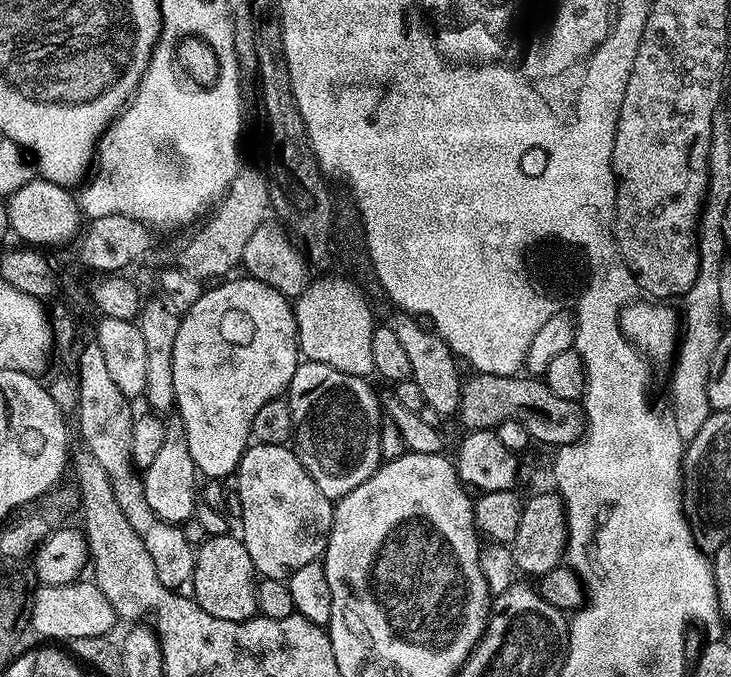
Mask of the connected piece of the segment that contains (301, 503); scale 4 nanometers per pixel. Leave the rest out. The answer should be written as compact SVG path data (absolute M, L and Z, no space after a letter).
M253 443L245 448L240 457L240 467L234 473L235 480L236 492L240 495L240 524L244 527L242 539L250 554L250 562L261 577L287 581L294 570L323 557L332 529L334 504L325 498L318 486L314 486L314 480L291 447L283 444Z

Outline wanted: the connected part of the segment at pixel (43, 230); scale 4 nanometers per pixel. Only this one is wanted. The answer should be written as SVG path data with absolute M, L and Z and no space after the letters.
M33 178L14 190L7 197L8 226L11 235L25 240L28 246L44 246L40 244L64 244L75 241L82 225L82 211L77 197L72 196L67 187L55 184L43 178Z

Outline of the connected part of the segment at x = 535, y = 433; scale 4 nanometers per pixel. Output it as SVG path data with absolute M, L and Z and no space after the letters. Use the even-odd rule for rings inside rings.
M489 372L472 374L472 377L465 379L460 386L460 403L458 407L458 417L465 424L468 430L492 430L496 425L506 422L507 420L517 420L519 424L529 434L533 441L540 444L552 444L559 446L561 444L570 444L578 440L582 434L582 412L579 407L571 400L558 398L548 389L543 379L529 378L524 374L515 376L495 376Z

